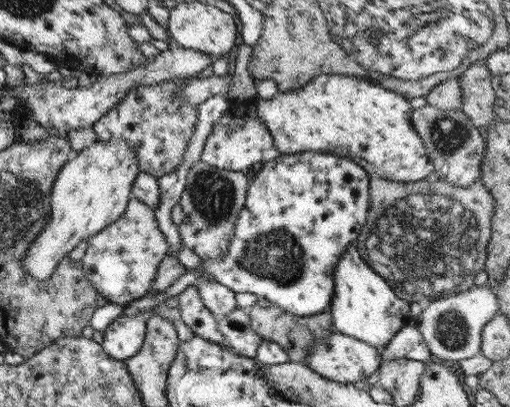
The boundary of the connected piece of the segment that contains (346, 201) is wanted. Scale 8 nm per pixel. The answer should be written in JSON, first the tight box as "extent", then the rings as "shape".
{"extent":[122,151,369,315],"shape":[[[303,151],[295,154],[278,154],[276,158],[262,163],[248,181],[244,203],[234,222],[234,234],[228,242],[228,248],[217,259],[200,259],[198,269],[185,269],[184,274],[174,281],[162,293],[147,293],[144,296],[124,305],[122,314],[152,315],[152,308],[172,296],[177,296],[188,285],[198,283],[200,273],[212,275],[216,281],[234,293],[253,293],[264,298],[276,307],[292,315],[316,315],[328,308],[334,278],[332,273],[337,267],[342,253],[350,243],[355,243],[362,225],[367,221],[369,175],[362,167],[348,158],[326,154],[324,152]]]}

